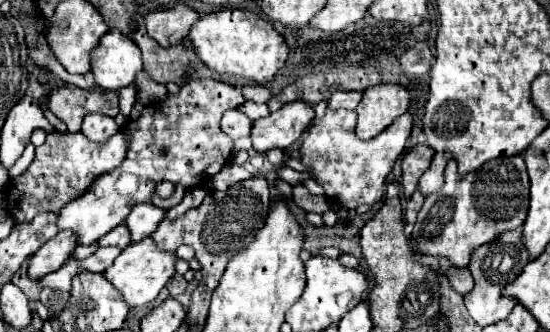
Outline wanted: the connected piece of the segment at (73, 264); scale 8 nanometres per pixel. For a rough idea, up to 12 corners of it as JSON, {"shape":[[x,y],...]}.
{"shape":[[73,258],[39,280],[41,288],[71,290],[71,280],[83,266]]}

